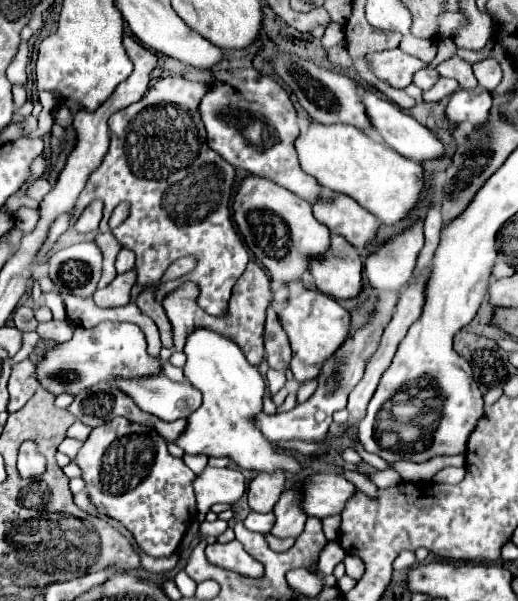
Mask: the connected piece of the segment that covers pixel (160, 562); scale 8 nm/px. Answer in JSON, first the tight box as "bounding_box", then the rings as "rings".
{"bounding_box":[133,541,179,574],"rings":[[[135,541],[133,543],[133,548],[139,554],[141,562],[143,562],[143,568],[145,568],[145,570],[149,570],[149,572],[155,572],[155,574],[167,572],[167,570],[175,568],[175,566],[177,566],[177,562],[179,562],[179,554],[177,554],[177,552],[175,552],[175,554],[171,554],[169,558],[153,558],[153,556],[147,556],[145,552],[141,552]]]}

